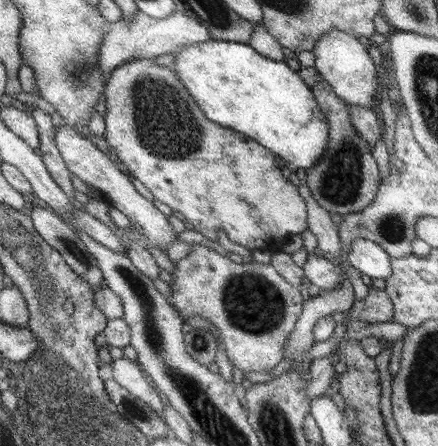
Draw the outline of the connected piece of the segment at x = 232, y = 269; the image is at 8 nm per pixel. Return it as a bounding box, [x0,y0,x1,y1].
[168,243,304,375]

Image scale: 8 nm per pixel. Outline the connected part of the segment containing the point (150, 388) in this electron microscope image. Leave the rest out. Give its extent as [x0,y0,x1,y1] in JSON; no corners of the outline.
[111,358,165,416]

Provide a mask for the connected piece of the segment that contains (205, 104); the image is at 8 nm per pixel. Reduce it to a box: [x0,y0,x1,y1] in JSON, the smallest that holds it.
[171,39,331,170]

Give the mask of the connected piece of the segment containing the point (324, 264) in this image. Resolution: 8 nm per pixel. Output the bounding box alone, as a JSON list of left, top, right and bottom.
[302,253,342,292]

